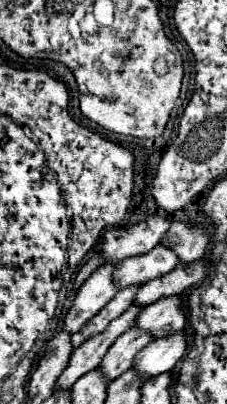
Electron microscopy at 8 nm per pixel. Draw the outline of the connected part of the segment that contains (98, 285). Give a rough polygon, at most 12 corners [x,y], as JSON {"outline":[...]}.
{"outline":[[115,265],[93,271],[77,289],[63,331],[77,333],[117,293]]}

